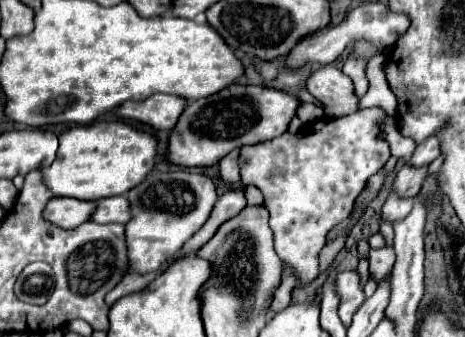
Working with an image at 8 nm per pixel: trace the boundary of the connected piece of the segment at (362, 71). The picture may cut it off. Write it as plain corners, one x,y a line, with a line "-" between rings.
348,55
346,63
344,63
344,69
342,69
354,81
354,87
356,87
356,95
358,97
364,97
364,93
368,91
366,65
368,65
368,59
356,57
356,55

